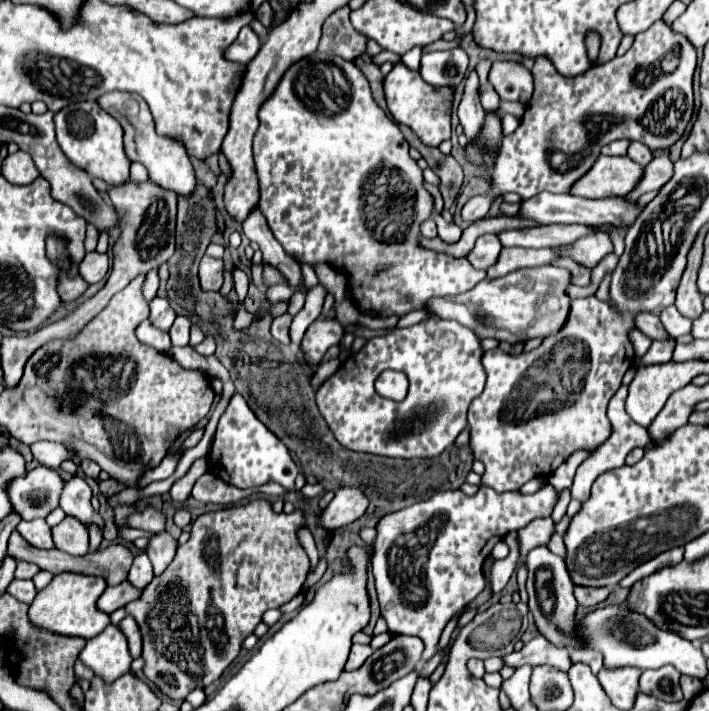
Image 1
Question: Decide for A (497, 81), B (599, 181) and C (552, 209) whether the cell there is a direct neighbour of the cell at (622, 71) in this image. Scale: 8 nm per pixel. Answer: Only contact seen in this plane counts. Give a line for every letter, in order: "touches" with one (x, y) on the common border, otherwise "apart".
A: touches (532, 86)
B: touches (584, 173)
C: touches (544, 191)

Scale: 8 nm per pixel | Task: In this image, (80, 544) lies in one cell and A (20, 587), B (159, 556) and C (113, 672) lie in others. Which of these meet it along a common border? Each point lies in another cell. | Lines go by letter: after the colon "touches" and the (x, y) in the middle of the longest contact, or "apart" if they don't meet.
A: apart
B: apart
C: apart

